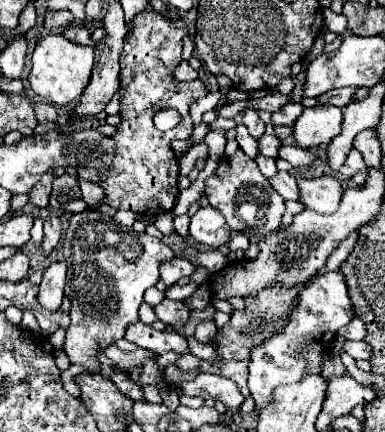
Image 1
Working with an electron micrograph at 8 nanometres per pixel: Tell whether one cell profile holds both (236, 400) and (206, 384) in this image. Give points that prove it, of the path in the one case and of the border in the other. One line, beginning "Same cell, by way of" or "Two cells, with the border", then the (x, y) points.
Same cell, by way of (222, 387)

